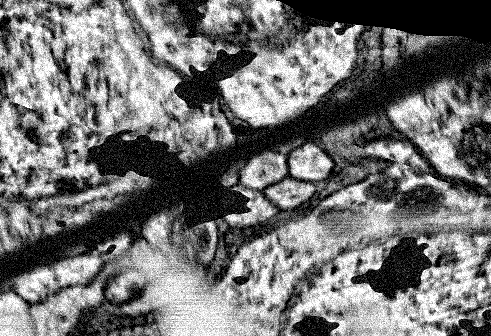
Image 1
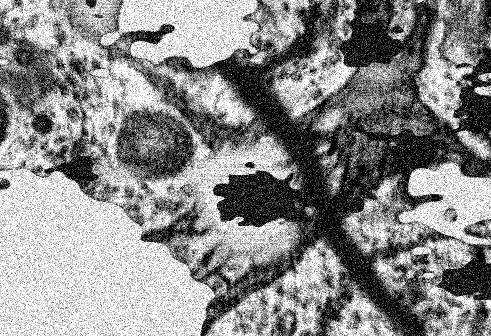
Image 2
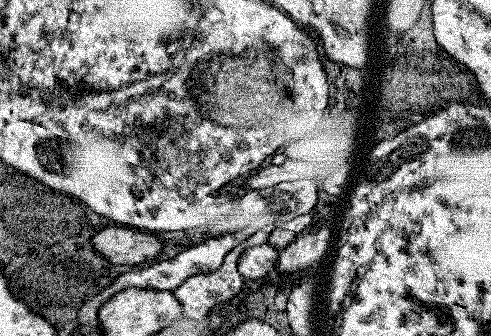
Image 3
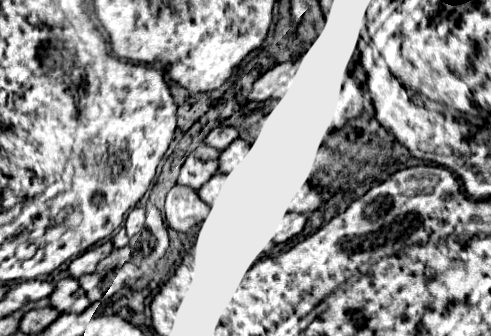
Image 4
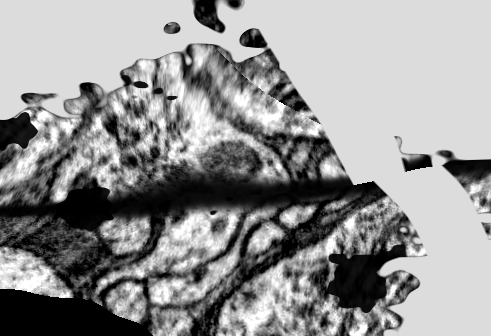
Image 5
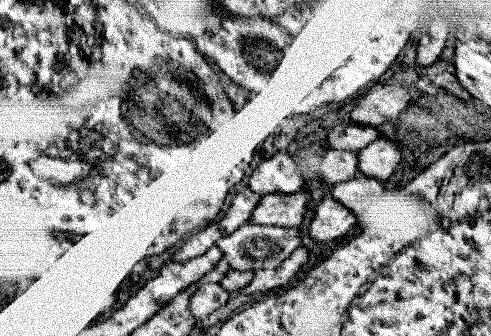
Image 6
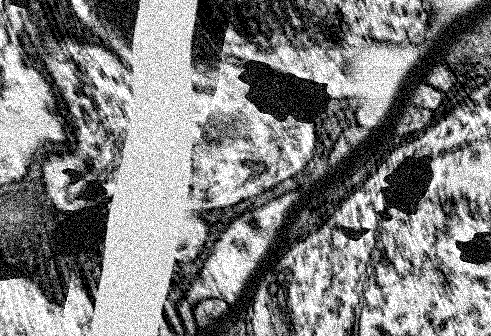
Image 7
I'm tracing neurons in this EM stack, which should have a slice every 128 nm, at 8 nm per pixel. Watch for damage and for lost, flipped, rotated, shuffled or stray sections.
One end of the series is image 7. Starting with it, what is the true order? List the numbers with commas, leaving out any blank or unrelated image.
7, 5, 2, 6, 3, 1, 4

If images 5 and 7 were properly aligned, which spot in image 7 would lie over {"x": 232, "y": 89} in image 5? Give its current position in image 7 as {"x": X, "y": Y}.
{"x": 246, "y": 40}

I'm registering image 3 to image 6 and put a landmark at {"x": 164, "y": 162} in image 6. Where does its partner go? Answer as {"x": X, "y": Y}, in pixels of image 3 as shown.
{"x": 222, "y": 143}

